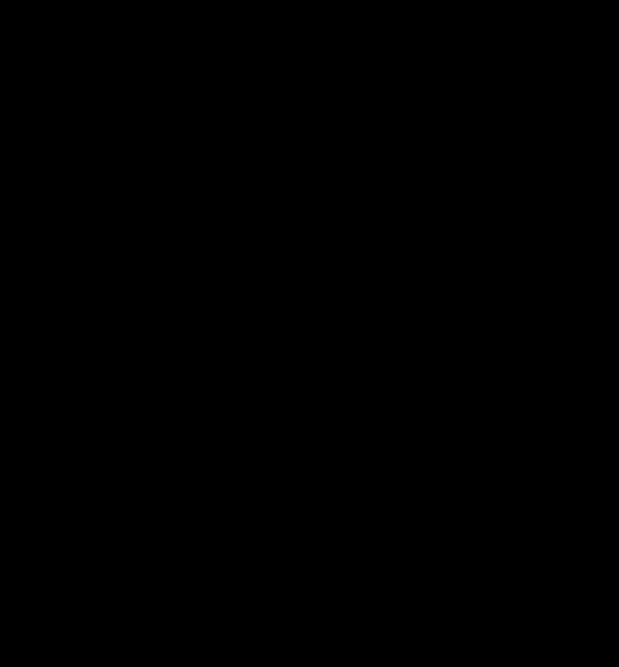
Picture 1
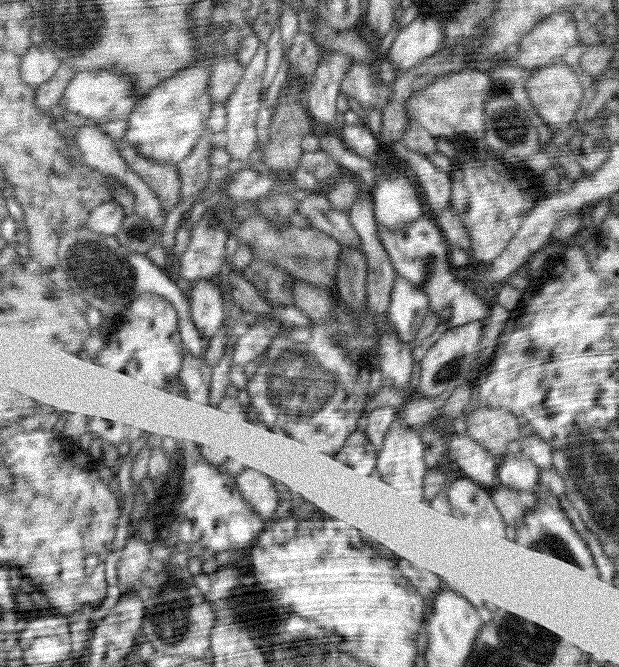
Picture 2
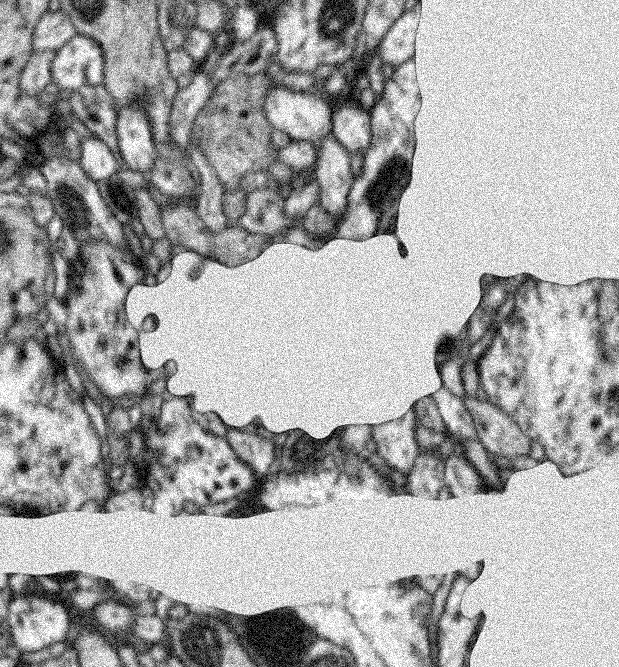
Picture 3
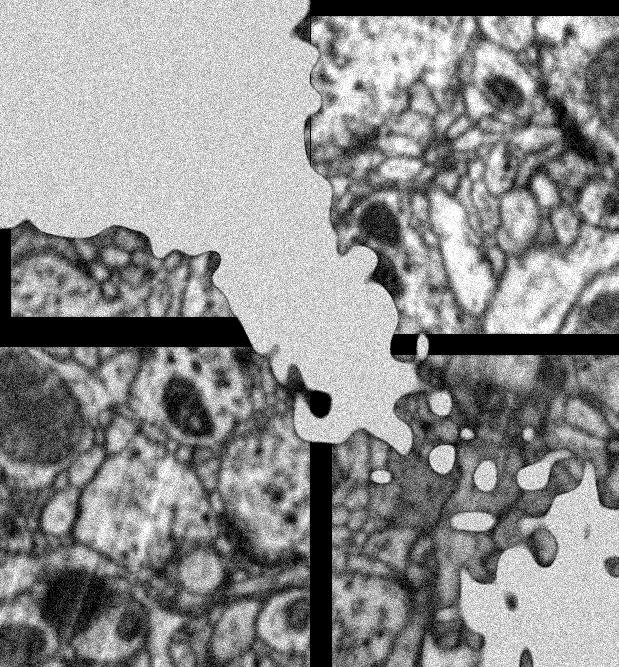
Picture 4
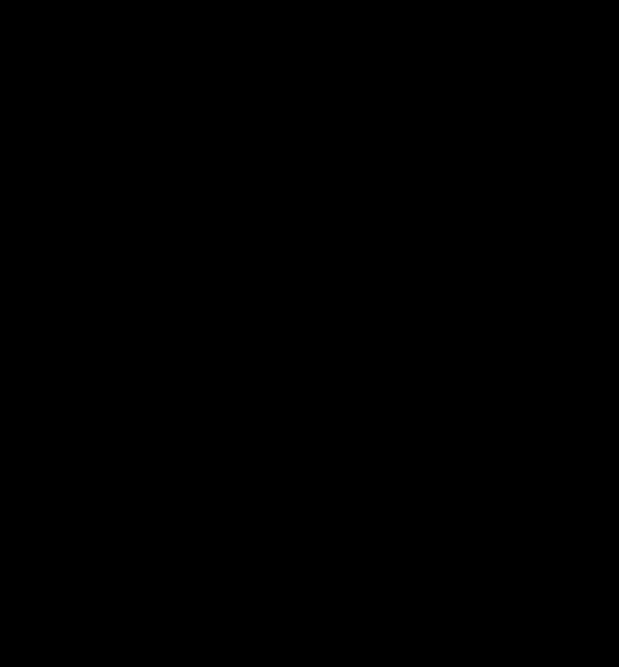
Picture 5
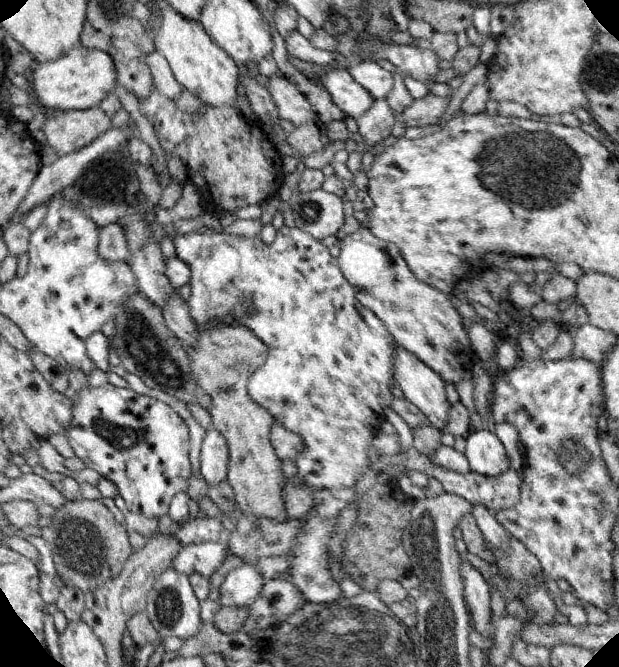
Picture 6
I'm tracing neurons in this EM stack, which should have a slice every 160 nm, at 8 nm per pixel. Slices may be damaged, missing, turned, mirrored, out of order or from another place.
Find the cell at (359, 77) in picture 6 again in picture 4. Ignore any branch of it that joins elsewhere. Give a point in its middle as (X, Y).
(399, 168)

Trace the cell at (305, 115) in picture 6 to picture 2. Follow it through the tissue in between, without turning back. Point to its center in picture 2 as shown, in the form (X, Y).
(420, 576)

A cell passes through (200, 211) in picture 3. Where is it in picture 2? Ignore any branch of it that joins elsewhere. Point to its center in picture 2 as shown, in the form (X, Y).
(243, 102)

